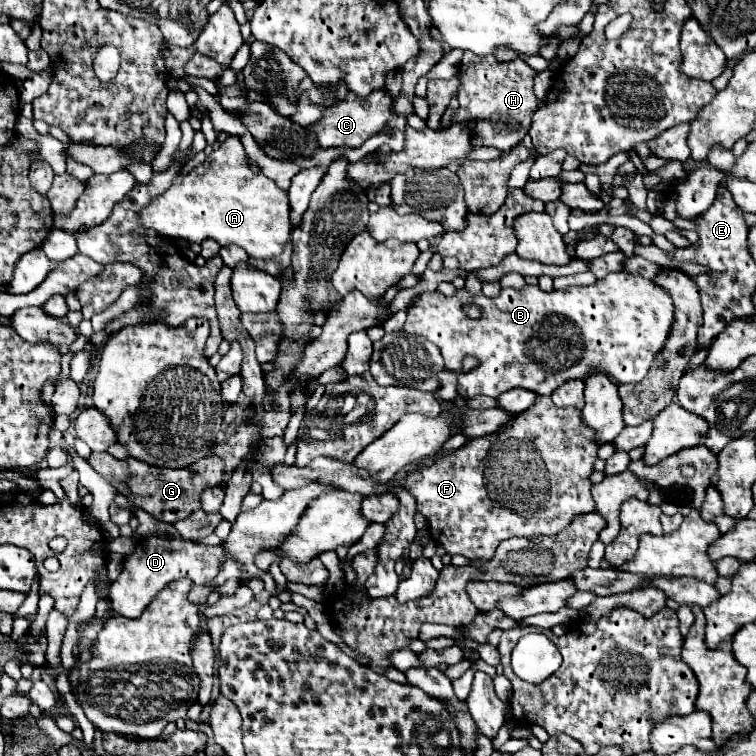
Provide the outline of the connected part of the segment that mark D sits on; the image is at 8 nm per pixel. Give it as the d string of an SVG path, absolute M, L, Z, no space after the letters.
M148 536L144 540L138 540L136 550L124 556L124 568L110 586L112 608L120 616L138 618L146 610L146 606L154 600L154 596L168 582L178 580L178 578L192 580L193 585L188 594L188 600L194 604L205 604L210 590L216 590L220 596L232 596L240 584L222 584L222 586L212 586L210 589L207 587L218 576L218 566L222 566L226 558L228 554L226 550L222 550L222 544L208 546L208 544L198 544L184 538L164 538L164 536Z

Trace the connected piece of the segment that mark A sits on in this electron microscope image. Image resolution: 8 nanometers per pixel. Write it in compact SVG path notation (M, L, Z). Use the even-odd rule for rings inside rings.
M228 136L212 154L206 158L204 164L194 168L186 178L174 178L172 186L166 190L166 194L154 198L148 208L142 210L140 216L142 226L158 230L158 234L170 236L170 238L184 238L190 244L200 244L206 238L218 240L220 246L236 244L248 252L252 258L272 260L278 254L282 254L286 242L290 242L290 200L288 192L278 188L274 180L266 178L264 174L254 172L246 162L246 152L238 136Z

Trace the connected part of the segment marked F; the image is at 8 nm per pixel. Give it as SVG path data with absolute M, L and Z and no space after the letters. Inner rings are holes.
M540 396L536 402L534 402L534 406L530 406L528 410L524 410L518 418L514 418L514 420L510 420L510 424L508 426L504 426L502 428L504 430L504 434L500 436L500 438L504 438L504 440L500 440L498 438L498 432L496 434L492 434L492 436L482 436L482 438L472 438L472 440L468 440L462 448L458 448L458 450L454 450L454 452L450 452L450 454L446 454L444 458L440 458L440 460L436 460L434 464L430 464L430 466L426 466L426 468L422 468L422 470L418 470L418 472L414 472L414 474L410 474L408 478L406 478L406 488L402 488L396 496L398 496L398 500L400 500L400 510L386 522L386 536L382 538L382 542L378 542L378 566L376 566L376 570L374 570L374 574L366 580L366 590L368 590L368 594L374 598L374 596L380 596L380 598L384 598L384 596L392 596L394 594L394 590L398 588L398 582L400 580L396 580L396 572L394 572L394 562L396 560L400 560L408 550L410 550L410 540L414 540L414 534L416 534L416 526L414 526L414 506L416 506L416 502L418 502L418 512L426 518L426 522L428 522L428 530L430 530L430 536L432 536L432 540L436 542L436 544L440 544L450 556L454 556L454 554L462 554L462 556L466 556L466 558L472 558L472 560L490 560L492 556L494 556L494 550L496 550L496 546L498 546L498 542L500 540L504 540L504 538L510 538L510 536L526 536L526 538L530 538L530 536L536 536L536 534L558 534L560 530L564 530L570 522L572 522L572 518L576 516L576 514L584 514L584 512L592 512L594 510L594 500L592 500L592 496L590 496L590 486L592 486L592 482L590 482L590 474L594 472L594 462L598 460L598 442L594 442L594 430L590 430L582 420L580 420L580 414L578 414L578 410L574 410L574 408L558 408L558 406L554 406L554 402L550 400L550 396Z

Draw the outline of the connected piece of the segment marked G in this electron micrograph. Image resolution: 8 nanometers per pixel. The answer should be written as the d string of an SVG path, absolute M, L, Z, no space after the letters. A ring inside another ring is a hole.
M92 452L86 460L90 468L94 468L104 480L108 480L120 494L124 494L134 506L146 510L156 520L174 524L176 520L188 518L194 510L202 508L200 496L204 490L214 488L220 484L224 472L222 460L214 454L194 462L194 466L186 468L170 468L170 470L158 470L158 466L146 466L146 462L138 462L136 458L116 460L108 452Z

